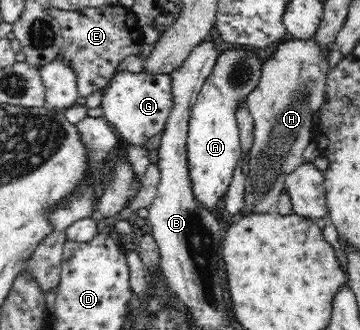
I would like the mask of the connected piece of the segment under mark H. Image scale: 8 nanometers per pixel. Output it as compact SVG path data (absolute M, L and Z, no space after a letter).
M288 37L265 58L259 82L244 102L253 118L253 142L245 156L249 171L243 206L236 219L249 214L275 212L283 182L290 172L304 163L303 150L309 146L315 131L312 116L325 102L328 72L327 55L319 51L313 38L297 40Z

